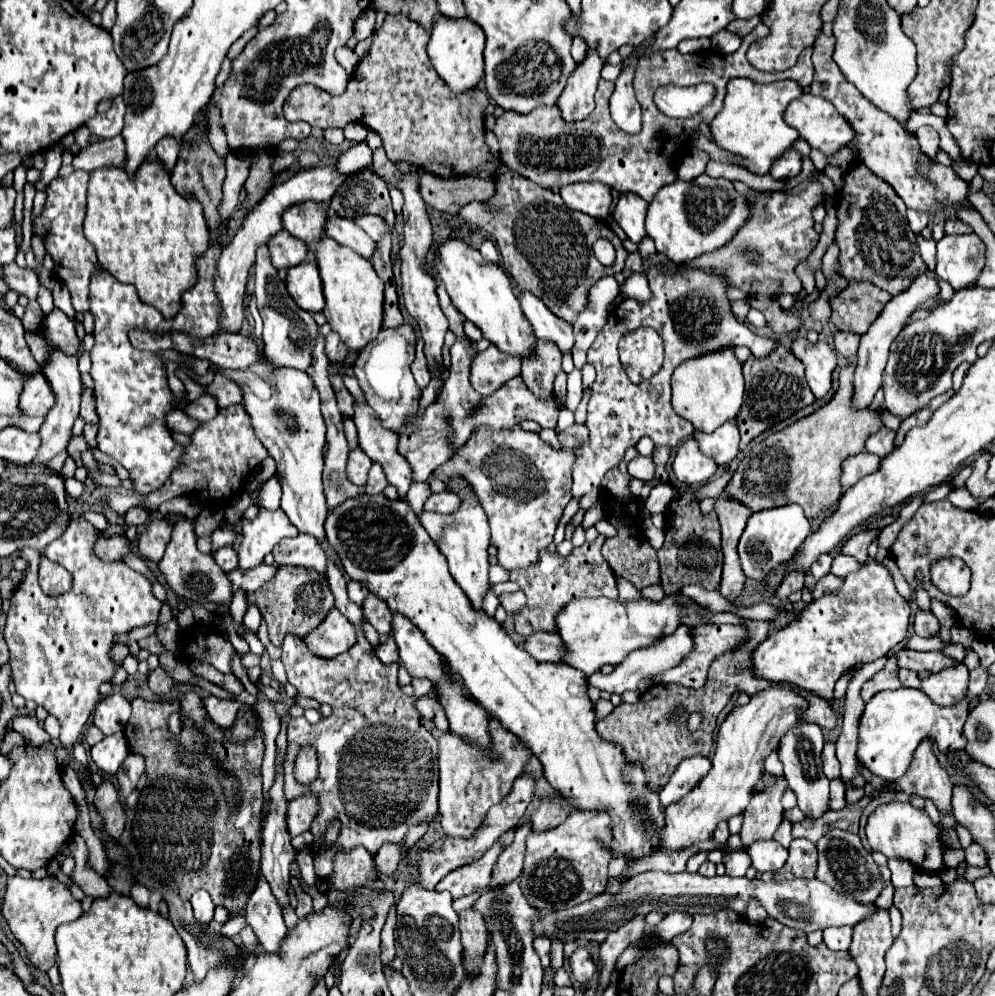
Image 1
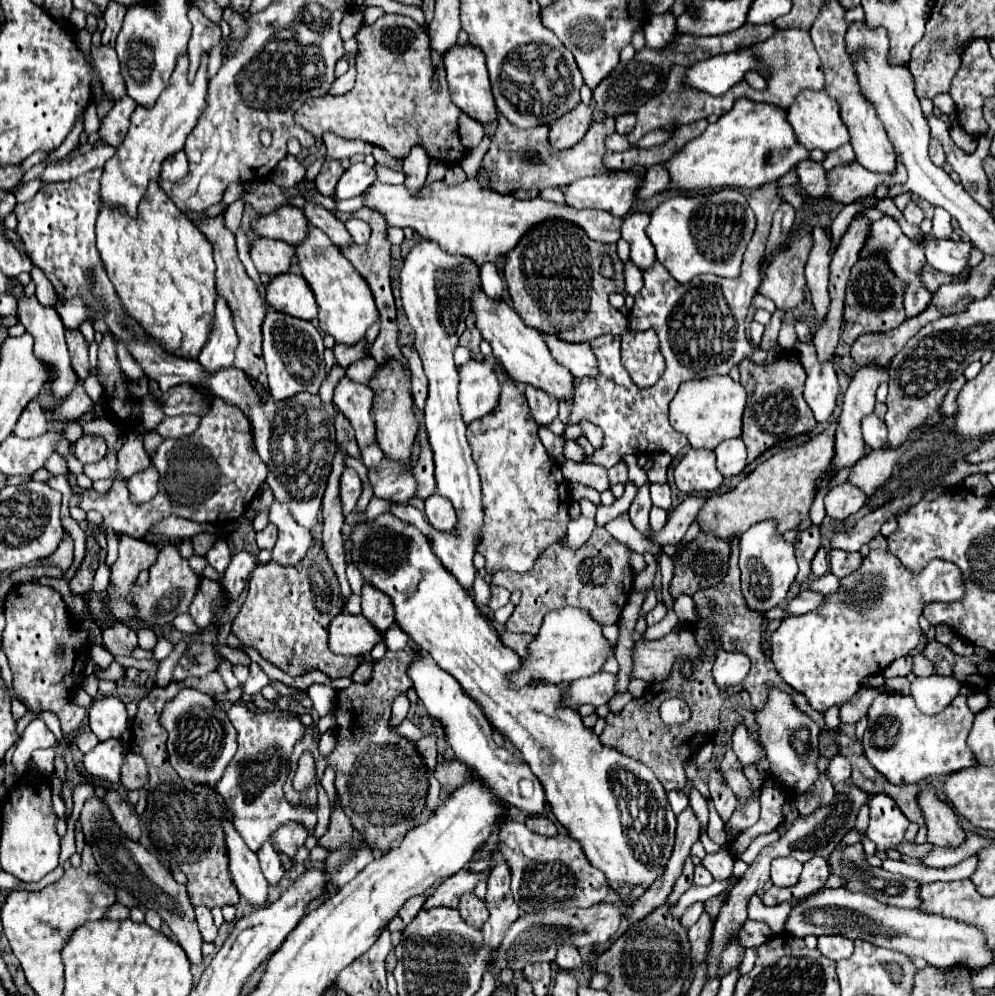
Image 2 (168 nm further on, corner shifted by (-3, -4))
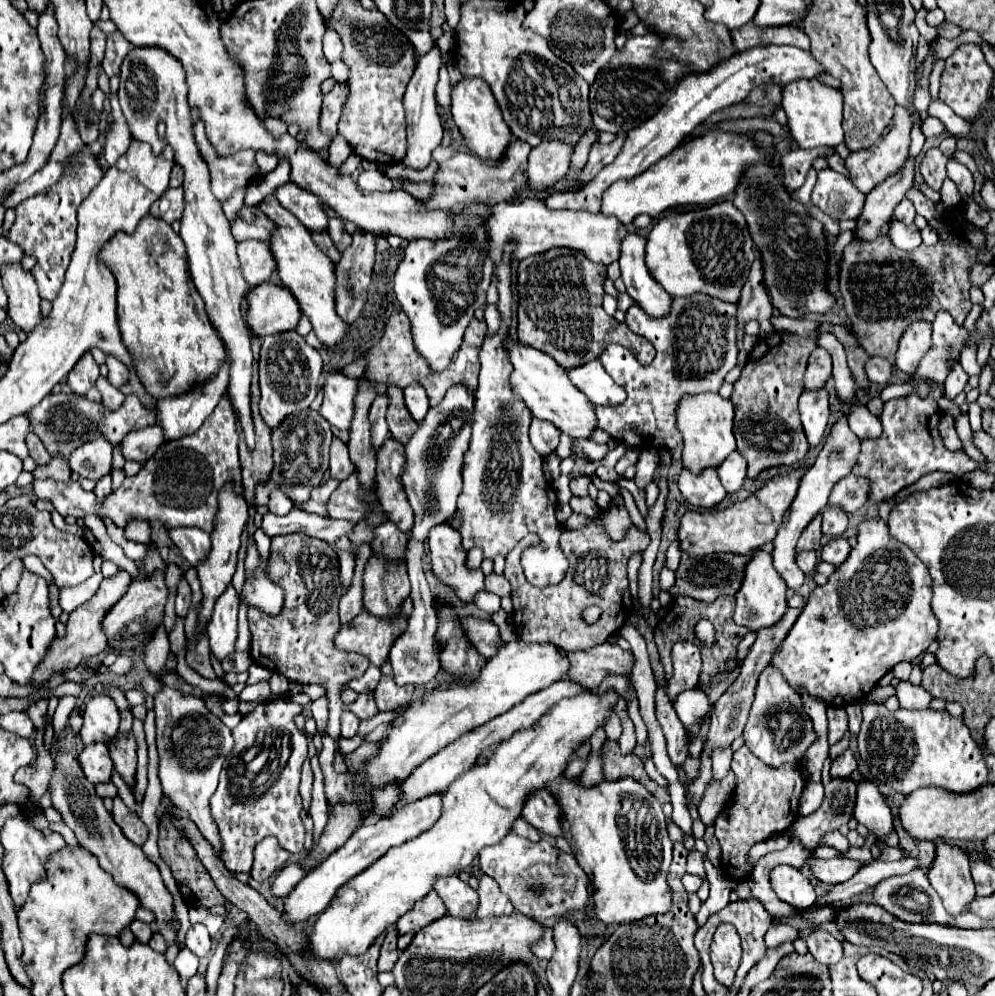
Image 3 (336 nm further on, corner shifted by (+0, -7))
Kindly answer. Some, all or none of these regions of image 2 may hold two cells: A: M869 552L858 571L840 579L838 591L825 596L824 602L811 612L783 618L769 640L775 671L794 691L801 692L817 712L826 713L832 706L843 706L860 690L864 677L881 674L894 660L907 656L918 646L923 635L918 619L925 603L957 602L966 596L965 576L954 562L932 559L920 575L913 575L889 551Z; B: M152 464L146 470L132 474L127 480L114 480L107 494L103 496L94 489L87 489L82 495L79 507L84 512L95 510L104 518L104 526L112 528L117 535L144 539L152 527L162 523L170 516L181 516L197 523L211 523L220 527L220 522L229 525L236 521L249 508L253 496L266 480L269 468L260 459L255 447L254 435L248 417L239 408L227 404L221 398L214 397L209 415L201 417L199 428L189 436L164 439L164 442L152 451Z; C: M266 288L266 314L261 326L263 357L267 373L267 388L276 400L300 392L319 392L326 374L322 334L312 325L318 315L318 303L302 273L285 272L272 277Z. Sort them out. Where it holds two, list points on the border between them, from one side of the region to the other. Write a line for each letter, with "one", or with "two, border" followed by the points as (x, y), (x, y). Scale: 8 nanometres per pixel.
A: one
B: two, border (152, 464), (160, 474), (159, 486), (148, 502), (136, 504), (128, 496), (125, 481)
C: two, border (266, 304), (279, 311), (311, 321)

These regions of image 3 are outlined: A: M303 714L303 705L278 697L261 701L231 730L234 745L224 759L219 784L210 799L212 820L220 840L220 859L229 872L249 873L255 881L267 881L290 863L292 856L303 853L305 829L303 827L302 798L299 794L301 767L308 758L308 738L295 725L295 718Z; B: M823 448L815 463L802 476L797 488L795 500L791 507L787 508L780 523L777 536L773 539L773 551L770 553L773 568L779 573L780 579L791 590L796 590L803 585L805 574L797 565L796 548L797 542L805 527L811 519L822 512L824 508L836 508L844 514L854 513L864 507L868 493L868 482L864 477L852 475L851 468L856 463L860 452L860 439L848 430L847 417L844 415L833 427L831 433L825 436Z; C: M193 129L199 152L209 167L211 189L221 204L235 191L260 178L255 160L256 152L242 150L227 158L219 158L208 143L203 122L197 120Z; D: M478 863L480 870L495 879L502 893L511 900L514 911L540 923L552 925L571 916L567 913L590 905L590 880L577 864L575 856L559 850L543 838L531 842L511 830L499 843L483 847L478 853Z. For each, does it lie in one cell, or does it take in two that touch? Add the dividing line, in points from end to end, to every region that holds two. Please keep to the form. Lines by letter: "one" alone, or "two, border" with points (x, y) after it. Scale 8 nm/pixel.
A: two, border (291, 856), (269, 835), (254, 846), (250, 871)
B: two, border (850, 473), (845, 474), (832, 487), (828, 494), (826, 507)
C: one
D: one

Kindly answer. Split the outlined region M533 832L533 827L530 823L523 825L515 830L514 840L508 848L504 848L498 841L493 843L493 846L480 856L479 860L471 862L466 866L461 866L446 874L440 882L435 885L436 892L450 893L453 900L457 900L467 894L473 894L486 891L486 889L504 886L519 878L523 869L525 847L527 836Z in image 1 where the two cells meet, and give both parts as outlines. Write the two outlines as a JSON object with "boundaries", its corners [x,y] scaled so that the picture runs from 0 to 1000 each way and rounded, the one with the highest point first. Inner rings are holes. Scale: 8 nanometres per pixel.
{"boundaries":[[[[533,826],[518,833],[517,843],[511,851],[507,851],[493,878],[490,893],[507,890],[522,882],[526,872],[530,839],[536,835]]],[[[501,844],[482,859],[481,863],[463,869],[448,878],[442,886],[437,889],[438,896],[452,897],[455,904],[459,904],[469,898],[488,895],[492,889],[493,878],[497,866],[507,850]]]]}

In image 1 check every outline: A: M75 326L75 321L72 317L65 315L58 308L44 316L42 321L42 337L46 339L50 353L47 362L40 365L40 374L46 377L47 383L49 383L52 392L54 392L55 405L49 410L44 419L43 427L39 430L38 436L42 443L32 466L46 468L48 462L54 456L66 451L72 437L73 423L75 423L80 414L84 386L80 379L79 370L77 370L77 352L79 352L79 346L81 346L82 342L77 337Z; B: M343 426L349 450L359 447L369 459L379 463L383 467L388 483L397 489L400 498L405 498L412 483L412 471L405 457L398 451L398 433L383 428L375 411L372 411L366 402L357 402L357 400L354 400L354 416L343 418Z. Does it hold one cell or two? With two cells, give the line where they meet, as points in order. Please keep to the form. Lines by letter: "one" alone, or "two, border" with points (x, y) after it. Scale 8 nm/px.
A: two, border (47, 343), (53, 343), (68, 355), (76, 355)
B: two, border (352, 417), (356, 427), (358, 446)

